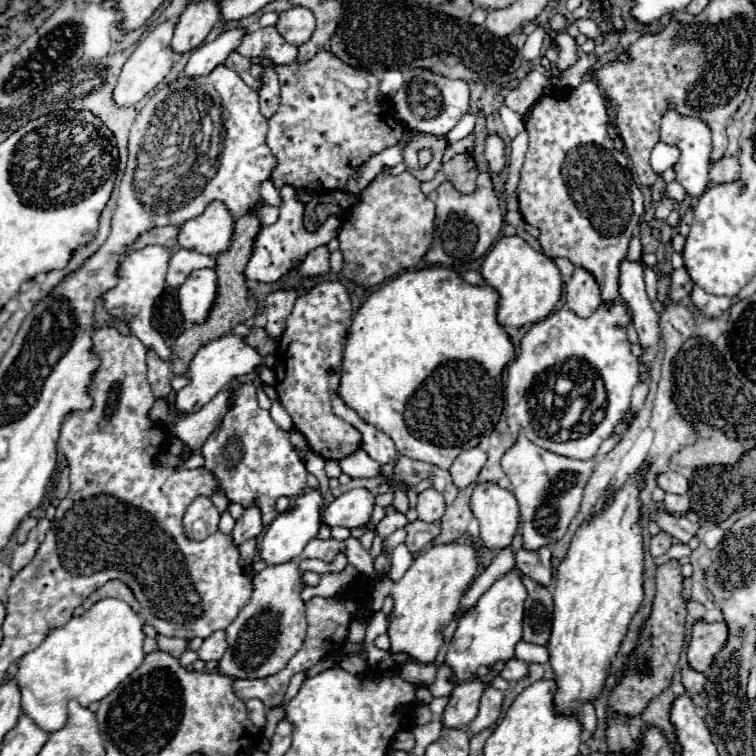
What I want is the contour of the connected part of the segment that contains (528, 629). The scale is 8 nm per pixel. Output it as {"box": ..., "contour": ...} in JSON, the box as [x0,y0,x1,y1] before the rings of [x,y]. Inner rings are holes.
{"box":[523,577,553,645],"contour":[[[523,577],[523,585],[527,589],[525,599],[525,619],[523,619],[523,639],[527,643],[547,645],[551,635],[551,615],[553,615],[553,597],[551,591],[533,579]]]}

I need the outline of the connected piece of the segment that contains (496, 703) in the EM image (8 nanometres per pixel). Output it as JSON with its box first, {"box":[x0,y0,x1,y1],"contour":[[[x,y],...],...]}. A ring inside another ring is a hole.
{"box":[469,685,503,733],"contour":[[[487,685],[483,695],[481,695],[481,703],[479,703],[479,713],[473,719],[473,723],[469,725],[471,733],[479,733],[485,727],[493,725],[501,713],[501,703],[503,703],[503,691],[495,689],[493,685]]]}

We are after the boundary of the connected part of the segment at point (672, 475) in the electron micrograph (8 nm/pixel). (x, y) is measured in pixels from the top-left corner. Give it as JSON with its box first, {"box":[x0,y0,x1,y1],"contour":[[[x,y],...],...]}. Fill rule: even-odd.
{"box":[657,471,687,495],"contour":[[[667,471],[667,473],[661,473],[657,477],[657,483],[659,487],[665,491],[665,493],[677,493],[677,495],[683,495],[687,493],[687,479],[683,475],[679,475],[677,471]]]}

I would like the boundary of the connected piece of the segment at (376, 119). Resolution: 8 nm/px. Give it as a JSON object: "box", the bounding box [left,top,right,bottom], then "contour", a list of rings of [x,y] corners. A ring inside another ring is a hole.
{"box":[264,51,411,191],"contour":[[[329,51],[317,53],[307,63],[275,65],[269,60],[264,62],[275,69],[281,83],[281,105],[279,111],[269,119],[267,133],[267,145],[277,157],[277,167],[271,175],[275,187],[289,183],[295,189],[307,189],[307,185],[321,185],[327,191],[341,189],[353,169],[361,167],[371,155],[381,153],[383,149],[393,147],[397,141],[411,135],[411,131],[393,115],[387,101],[379,93],[377,77],[373,73],[345,65]]]}

